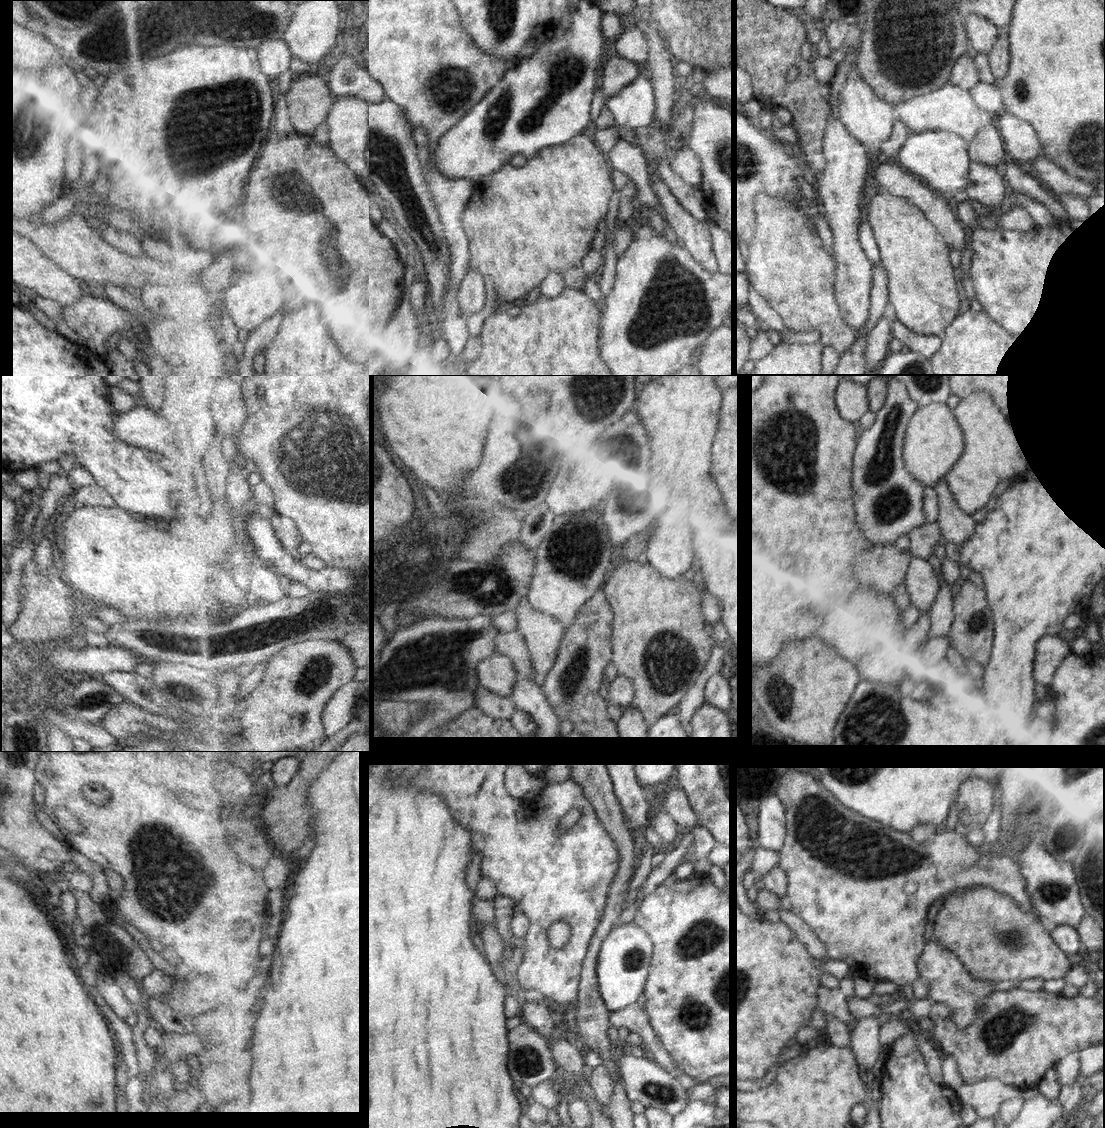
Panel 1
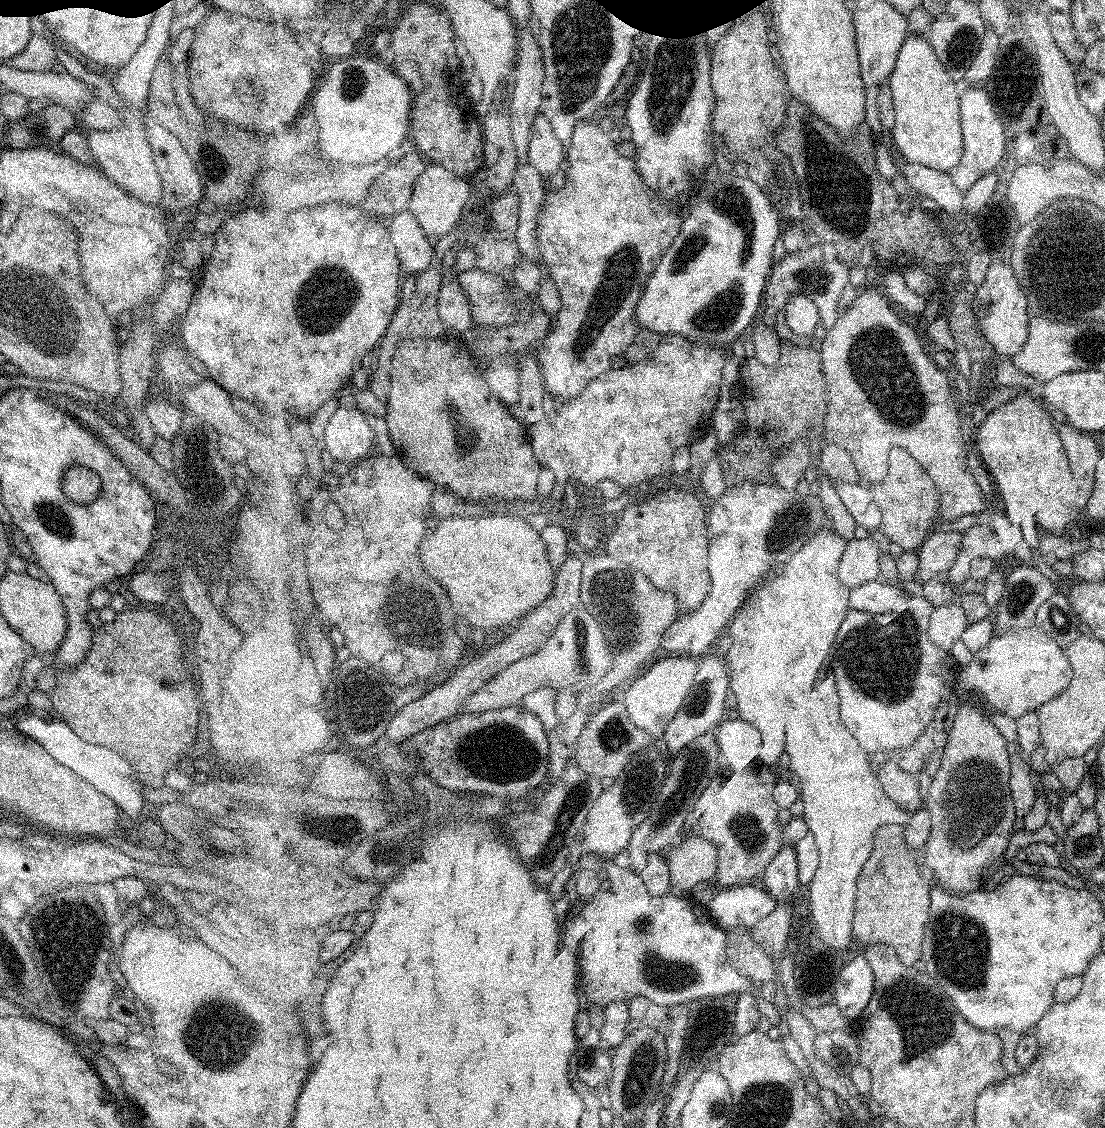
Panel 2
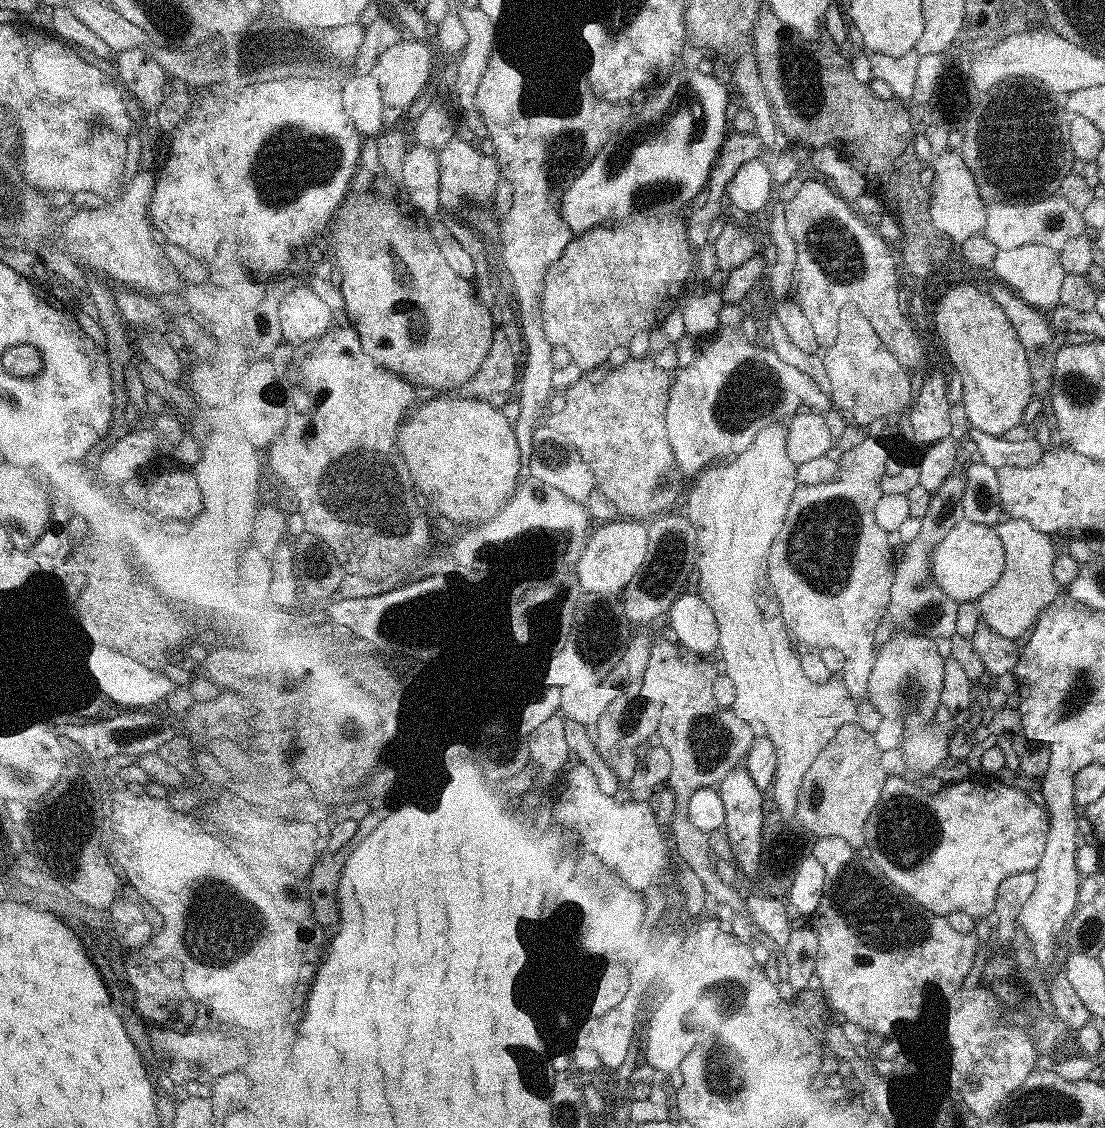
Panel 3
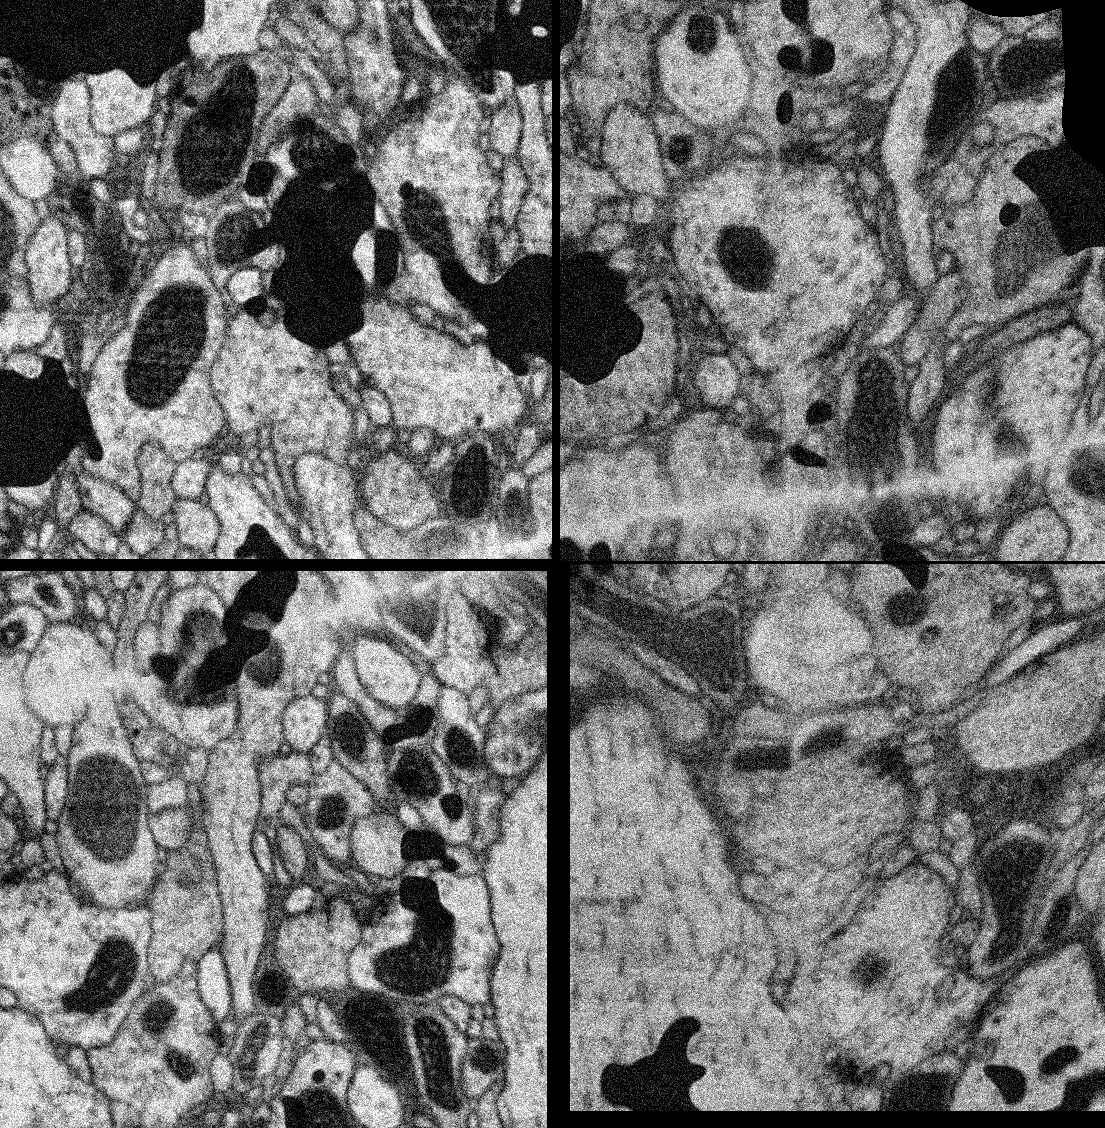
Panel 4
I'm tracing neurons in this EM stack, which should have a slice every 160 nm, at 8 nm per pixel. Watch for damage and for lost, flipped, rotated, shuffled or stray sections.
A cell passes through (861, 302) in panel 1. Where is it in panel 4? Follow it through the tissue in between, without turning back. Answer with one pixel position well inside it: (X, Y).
(84, 527)

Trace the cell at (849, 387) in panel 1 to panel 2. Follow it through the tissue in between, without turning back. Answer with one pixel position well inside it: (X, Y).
(949, 622)

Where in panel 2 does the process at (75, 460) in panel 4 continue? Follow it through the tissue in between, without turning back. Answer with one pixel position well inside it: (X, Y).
(939, 555)

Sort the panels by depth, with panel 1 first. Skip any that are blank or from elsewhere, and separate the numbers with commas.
1, 3, 2, 4

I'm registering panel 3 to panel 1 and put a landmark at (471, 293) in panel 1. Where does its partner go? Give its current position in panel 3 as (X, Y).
(559, 356)

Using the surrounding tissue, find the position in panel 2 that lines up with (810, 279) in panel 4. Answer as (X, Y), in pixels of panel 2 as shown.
(249, 335)

